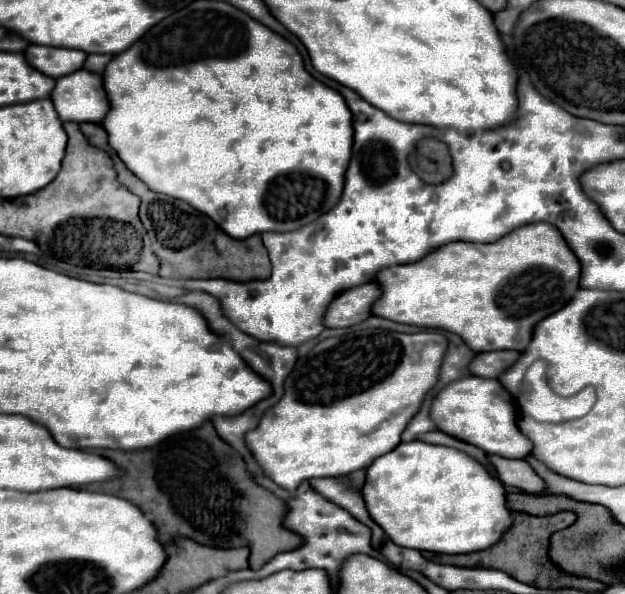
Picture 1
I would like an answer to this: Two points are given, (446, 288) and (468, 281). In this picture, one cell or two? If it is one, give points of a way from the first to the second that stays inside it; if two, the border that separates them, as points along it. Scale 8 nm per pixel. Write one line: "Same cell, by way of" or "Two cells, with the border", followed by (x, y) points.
Same cell, by way of (458, 289)

